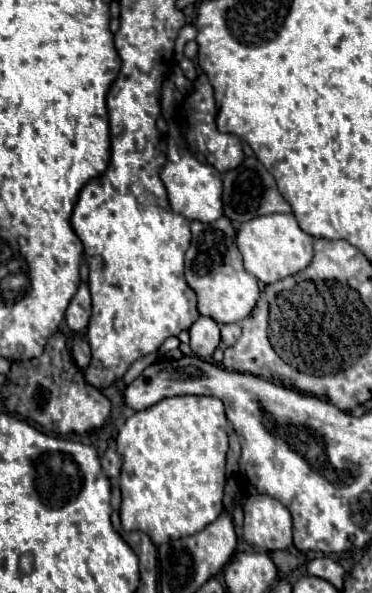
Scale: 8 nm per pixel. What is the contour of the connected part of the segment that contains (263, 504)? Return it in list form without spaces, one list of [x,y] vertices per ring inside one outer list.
[[[251,495],[245,505],[243,539],[261,551],[281,551],[293,545],[291,513],[269,495]]]

